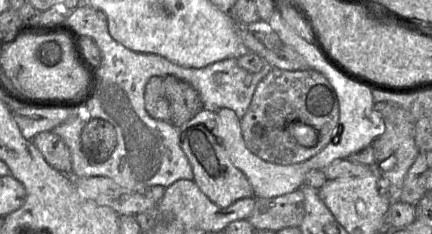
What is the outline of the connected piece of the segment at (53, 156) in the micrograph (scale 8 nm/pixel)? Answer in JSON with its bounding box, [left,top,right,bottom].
[32,131,72,174]

